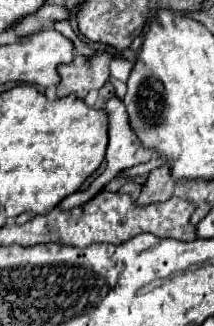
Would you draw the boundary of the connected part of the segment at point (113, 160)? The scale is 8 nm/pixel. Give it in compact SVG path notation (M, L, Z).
M112 97L108 103L106 103L106 113L108 113L108 149L106 149L106 171L104 171L99 177L97 177L88 189L84 191L77 191L60 202L61 209L70 210L74 207L80 206L82 203L92 199L109 181L112 181L122 169L126 167L132 167L132 165L138 165L138 163L144 163L148 161L154 153L148 151L148 149L142 149L138 137L132 133L130 125L128 125L128 113L124 109L124 103L118 99L118 97Z

